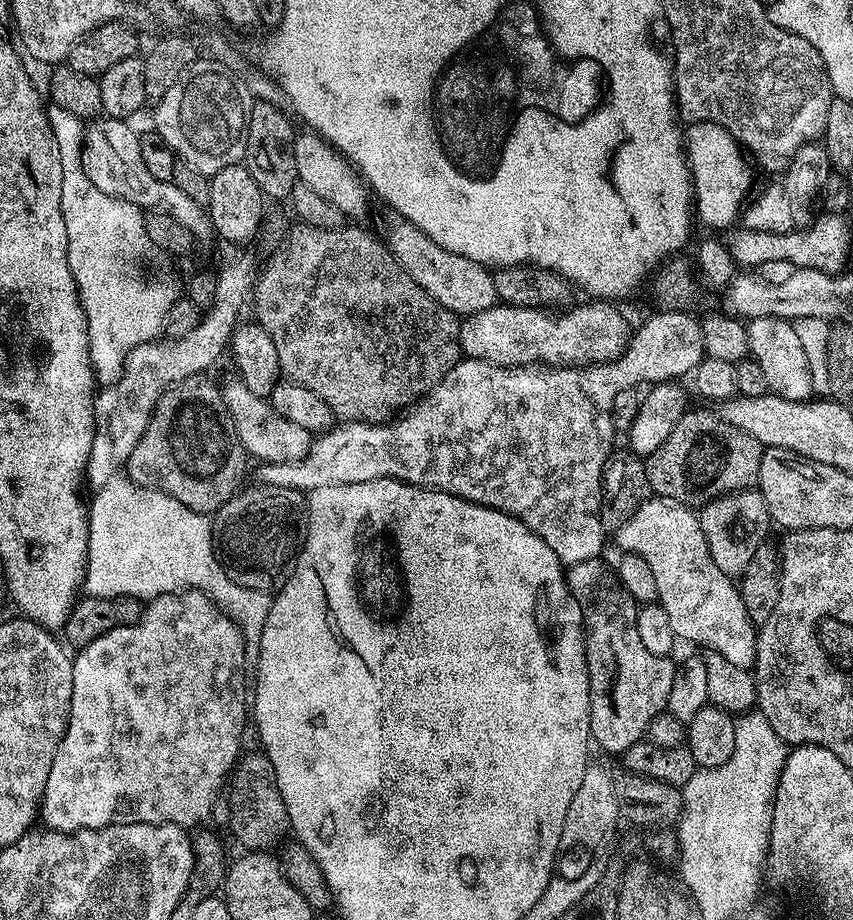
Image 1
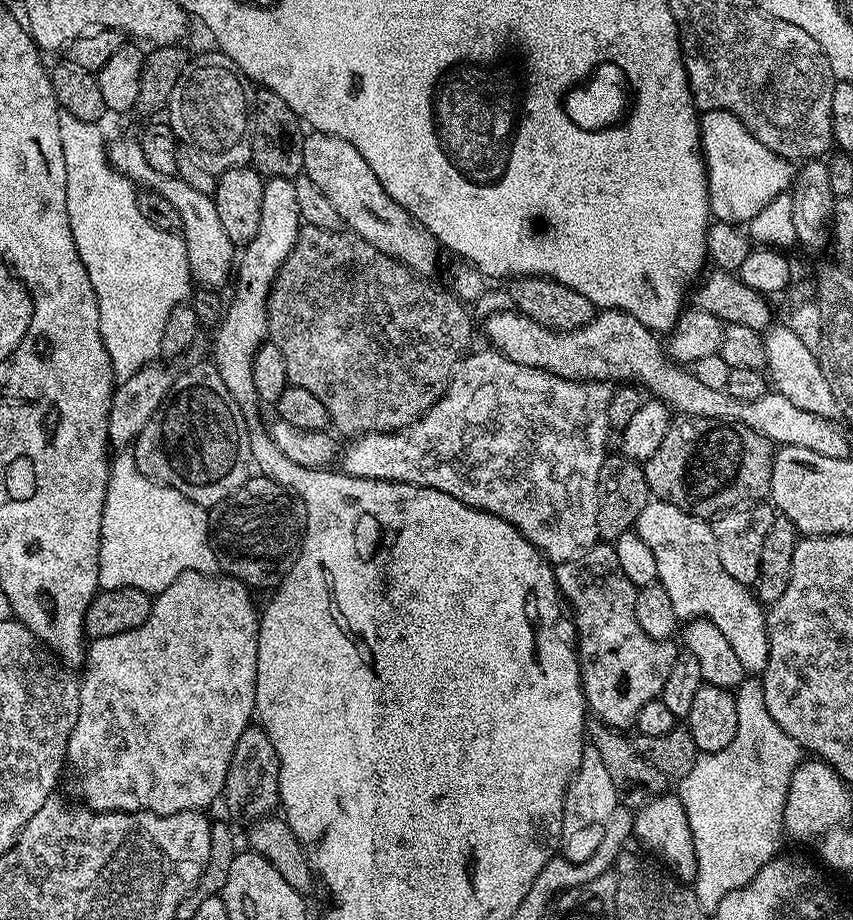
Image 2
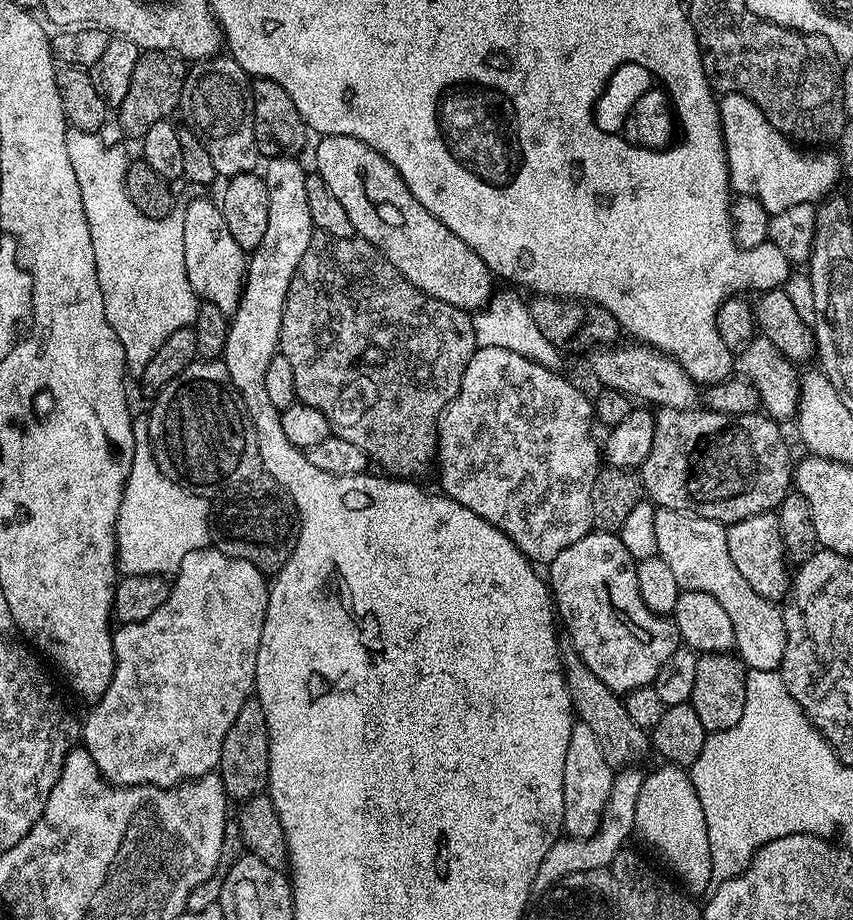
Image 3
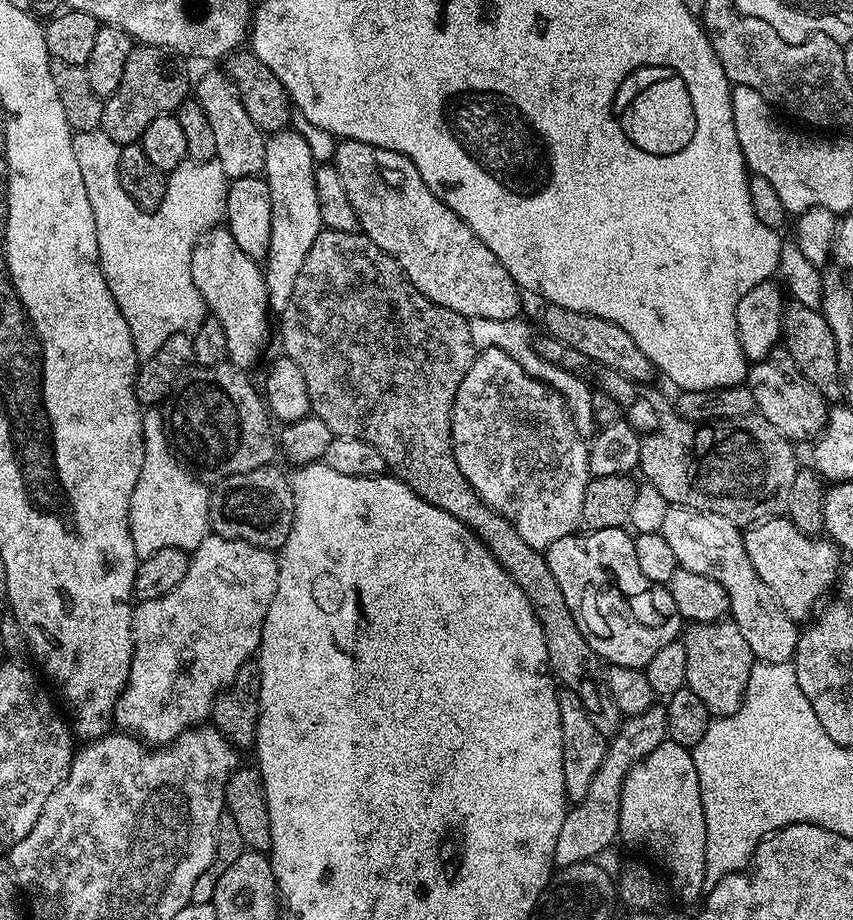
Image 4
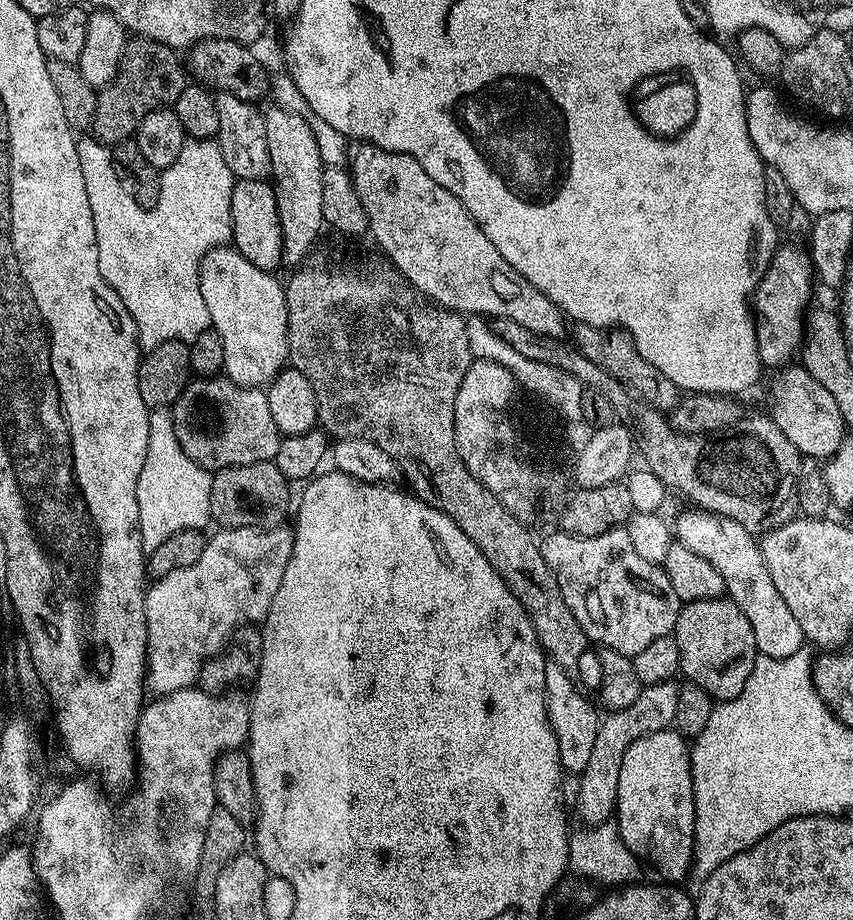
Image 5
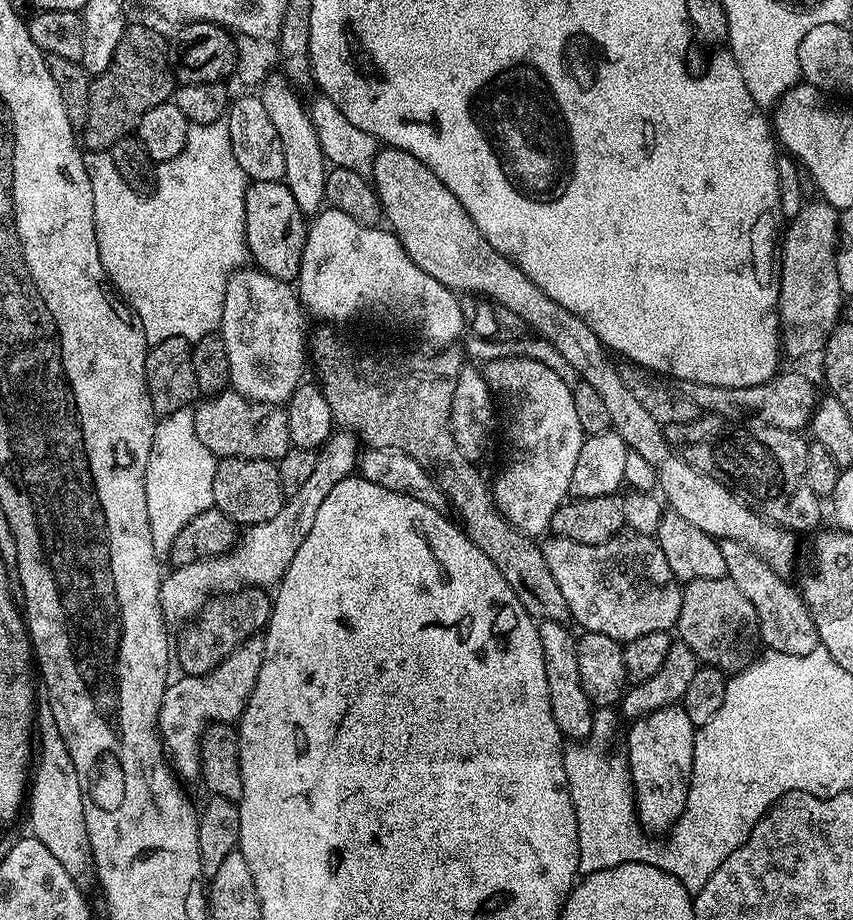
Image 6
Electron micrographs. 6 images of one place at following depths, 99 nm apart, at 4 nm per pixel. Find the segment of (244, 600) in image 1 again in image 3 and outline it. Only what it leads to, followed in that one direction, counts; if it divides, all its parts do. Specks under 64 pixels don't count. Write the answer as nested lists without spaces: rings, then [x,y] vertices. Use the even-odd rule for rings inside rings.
[[[137,415],[132,421],[134,430],[134,456],[130,474],[124,483],[122,502],[116,515],[116,563],[124,576],[158,576],[179,568],[182,558],[190,550],[205,547],[210,540],[210,504],[199,491],[176,483],[156,464],[152,456],[152,444],[148,440],[147,415]]]

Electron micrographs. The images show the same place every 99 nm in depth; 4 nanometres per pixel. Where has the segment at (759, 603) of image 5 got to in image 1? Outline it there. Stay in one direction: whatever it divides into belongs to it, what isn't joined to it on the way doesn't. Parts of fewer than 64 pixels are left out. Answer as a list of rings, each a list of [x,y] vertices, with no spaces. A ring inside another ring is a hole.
[[[653,495],[616,529],[614,539],[621,553],[642,558],[646,566],[650,566],[658,586],[656,600],[670,618],[676,638],[722,654],[722,658],[734,662],[734,666],[751,669],[755,665],[757,627],[748,616],[737,581],[714,566],[699,515],[689,505]]]

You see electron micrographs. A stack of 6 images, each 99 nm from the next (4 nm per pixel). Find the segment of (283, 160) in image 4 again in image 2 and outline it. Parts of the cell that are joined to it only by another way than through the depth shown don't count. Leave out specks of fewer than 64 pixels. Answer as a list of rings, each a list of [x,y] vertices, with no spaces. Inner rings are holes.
[[[273,176],[271,178],[265,179],[264,182],[264,193],[262,194],[262,215],[260,221],[258,221],[258,234],[254,234],[254,238],[250,238],[250,242],[243,245],[242,251],[238,256],[238,263],[234,268],[234,284],[236,280],[236,289],[232,292],[232,301],[229,299],[227,301],[224,317],[221,318],[219,324],[216,325],[214,329],[214,335],[216,335],[216,341],[212,344],[212,356],[210,356],[211,363],[216,365],[218,370],[218,375],[222,378],[222,382],[226,382],[226,390],[230,390],[230,398],[238,406],[238,410],[244,416],[244,424],[248,428],[248,437],[250,438],[250,450],[252,453],[256,454],[260,452],[260,444],[267,445],[270,440],[269,433],[266,431],[266,424],[260,421],[260,408],[262,409],[262,401],[258,398],[258,390],[254,388],[254,354],[257,352],[264,343],[269,339],[268,334],[268,295],[272,293],[272,285],[276,282],[276,275],[278,270],[282,266],[282,262],[286,262],[286,258],[290,258],[290,250],[294,250],[294,242],[298,238],[300,229],[302,227],[302,221],[300,218],[300,211],[298,210],[298,198],[294,191],[294,183],[287,176]]]

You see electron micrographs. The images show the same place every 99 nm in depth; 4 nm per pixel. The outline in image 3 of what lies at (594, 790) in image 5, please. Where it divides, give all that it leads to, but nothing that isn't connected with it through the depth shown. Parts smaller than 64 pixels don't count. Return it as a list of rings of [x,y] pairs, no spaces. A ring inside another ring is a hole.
[[[629,766],[619,769],[612,777],[612,789],[608,805],[600,819],[598,830],[585,840],[561,838],[546,850],[546,858],[542,858],[542,866],[538,866],[538,874],[534,878],[533,893],[543,894],[570,874],[578,874],[582,870],[598,870],[608,868],[612,859],[620,853],[620,849],[629,843],[628,835],[634,832],[634,806],[638,804],[638,790],[642,786],[645,773],[639,772],[639,767]]]

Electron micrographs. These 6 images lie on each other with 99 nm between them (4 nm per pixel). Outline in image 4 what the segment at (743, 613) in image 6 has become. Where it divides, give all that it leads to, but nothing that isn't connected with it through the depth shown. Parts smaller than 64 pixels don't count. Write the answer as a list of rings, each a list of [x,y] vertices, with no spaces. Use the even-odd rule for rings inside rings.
[[[725,618],[709,624],[689,623],[682,642],[686,646],[687,688],[702,698],[706,710],[713,717],[734,714],[744,701],[744,691],[750,682],[750,670],[754,663],[750,642],[746,642],[735,620]]]

